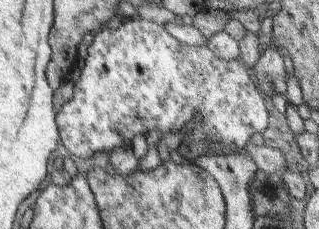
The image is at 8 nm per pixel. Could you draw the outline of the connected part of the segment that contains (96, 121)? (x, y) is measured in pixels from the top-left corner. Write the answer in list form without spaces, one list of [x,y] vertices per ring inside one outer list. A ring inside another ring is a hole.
[[[141,17],[123,18],[115,29],[105,27],[93,34],[84,62],[79,79],[72,85],[71,99],[59,107],[56,116],[61,146],[73,157],[87,159],[95,153],[109,154],[117,147],[130,148],[135,135],[144,136],[151,129],[165,135],[169,131],[179,131],[185,124],[190,124],[189,139],[207,139],[211,153],[227,151],[235,154],[245,147],[251,135],[262,134],[269,123],[267,117],[270,115],[265,111],[260,89],[249,79],[239,57],[224,61],[206,45],[198,47],[179,43],[162,25]]]

